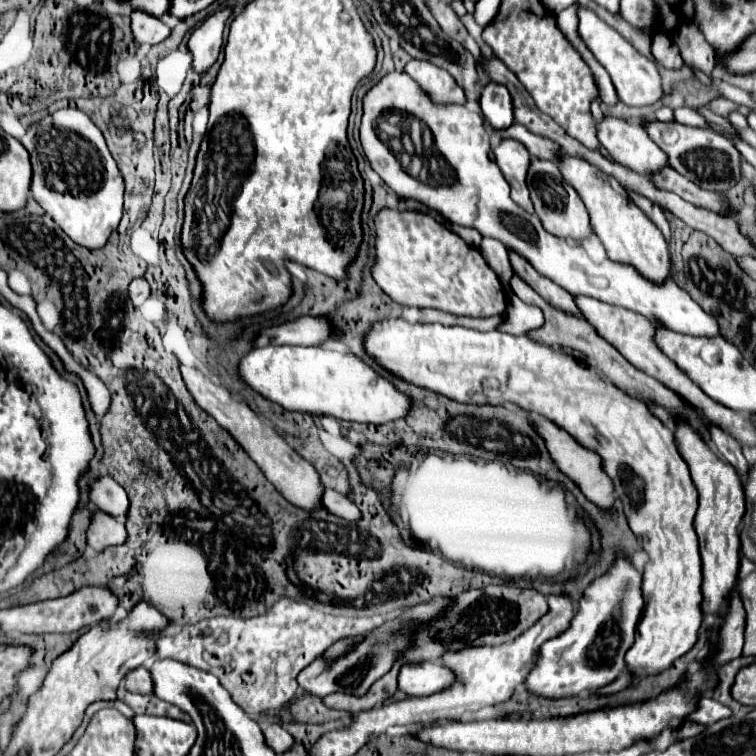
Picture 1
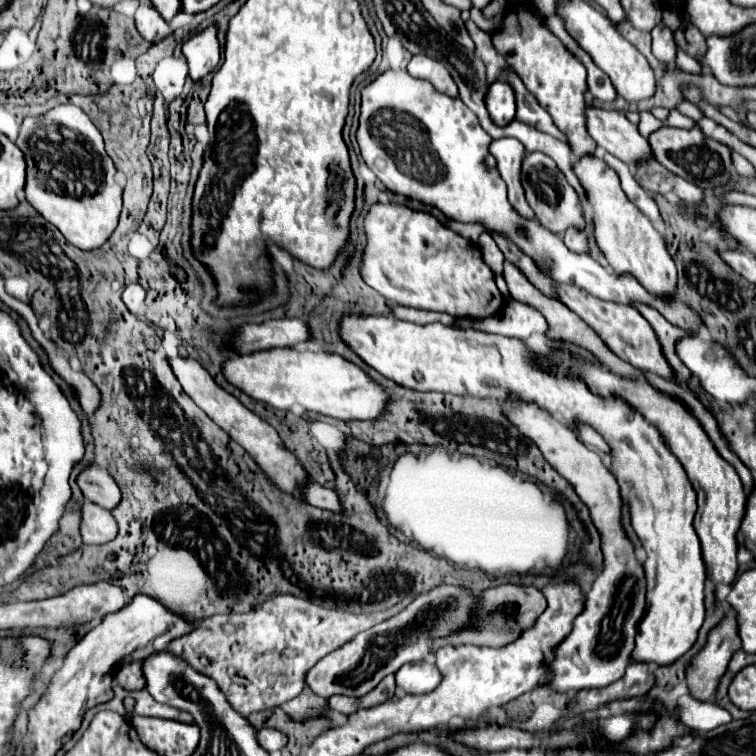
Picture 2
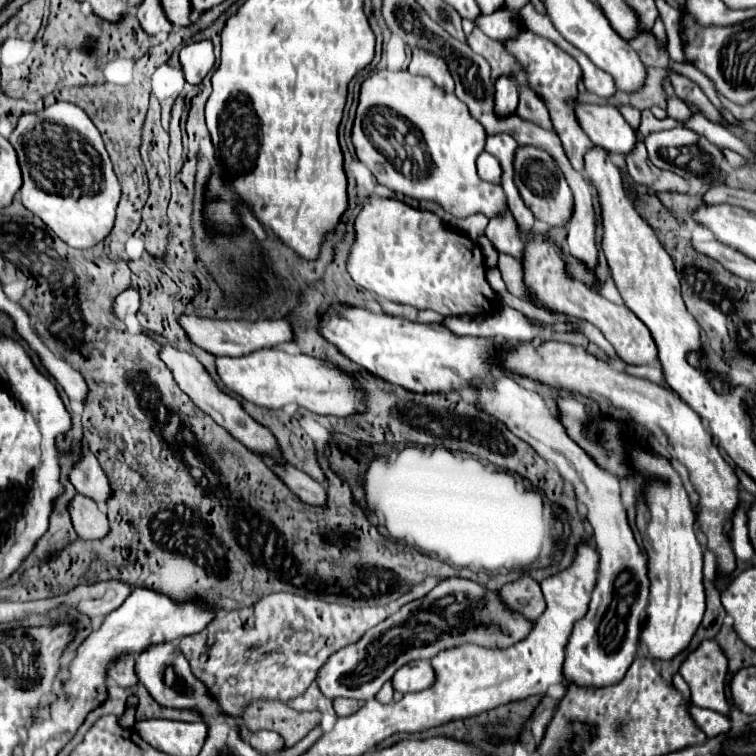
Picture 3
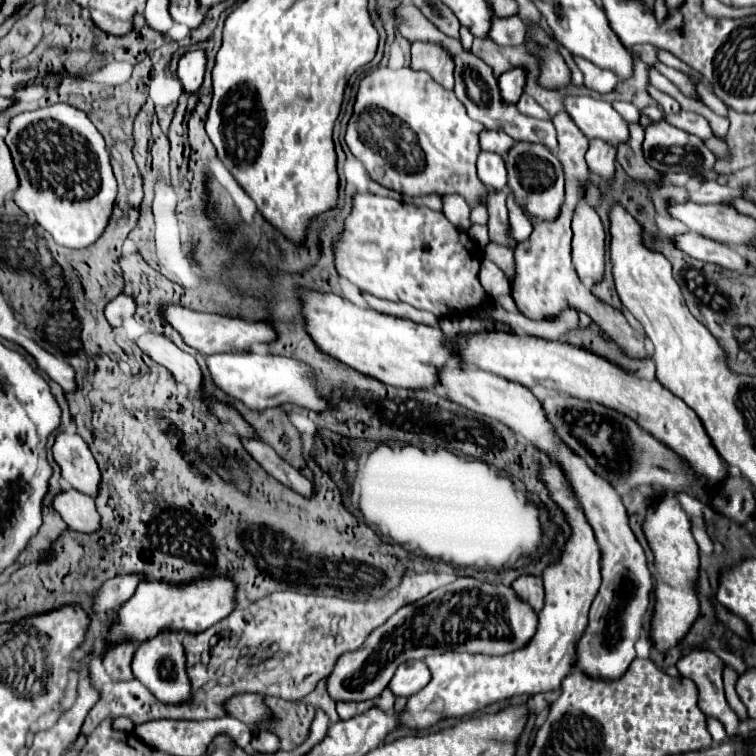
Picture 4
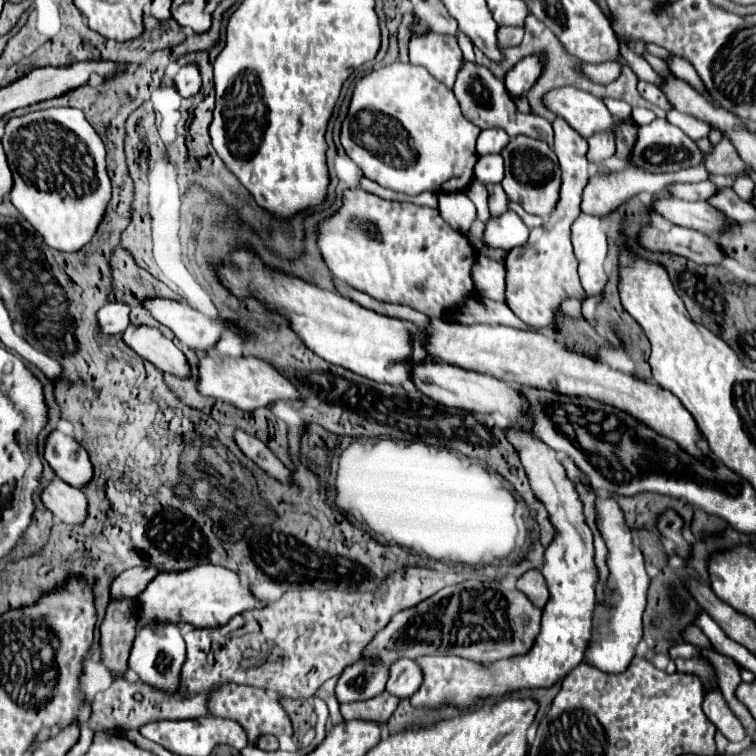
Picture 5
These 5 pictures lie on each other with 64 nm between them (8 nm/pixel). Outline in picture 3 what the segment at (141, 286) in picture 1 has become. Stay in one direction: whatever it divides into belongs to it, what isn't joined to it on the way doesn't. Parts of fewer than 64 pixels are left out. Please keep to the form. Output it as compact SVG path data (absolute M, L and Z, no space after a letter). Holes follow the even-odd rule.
M128 288L124 290L120 296L116 296L114 304L112 304L112 314L120 320L124 320L126 316L130 314L136 314L138 312L138 306L140 306L140 294L138 290L134 288Z

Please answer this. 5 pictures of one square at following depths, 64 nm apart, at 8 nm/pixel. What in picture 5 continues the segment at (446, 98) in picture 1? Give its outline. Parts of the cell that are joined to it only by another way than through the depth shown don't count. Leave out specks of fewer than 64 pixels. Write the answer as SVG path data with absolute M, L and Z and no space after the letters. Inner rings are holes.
M424 32L414 34L410 38L410 62L416 66L424 66L436 80L454 86L456 74L462 68L462 50L458 46L456 36Z

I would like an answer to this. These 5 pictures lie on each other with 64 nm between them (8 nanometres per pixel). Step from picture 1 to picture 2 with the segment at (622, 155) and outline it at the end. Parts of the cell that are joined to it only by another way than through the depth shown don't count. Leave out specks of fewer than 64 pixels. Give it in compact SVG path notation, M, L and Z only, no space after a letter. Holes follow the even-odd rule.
M586 108L586 130L602 150L626 164L638 164L644 156L652 158L648 140L640 136L638 126L634 126L622 112Z

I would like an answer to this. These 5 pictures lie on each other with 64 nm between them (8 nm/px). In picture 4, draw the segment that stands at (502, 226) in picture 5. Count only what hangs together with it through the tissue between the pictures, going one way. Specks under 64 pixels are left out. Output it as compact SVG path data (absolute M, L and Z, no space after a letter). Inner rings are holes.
M508 196L508 220L510 220L510 230L517 243L526 240L532 233L532 224L526 218L524 210Z

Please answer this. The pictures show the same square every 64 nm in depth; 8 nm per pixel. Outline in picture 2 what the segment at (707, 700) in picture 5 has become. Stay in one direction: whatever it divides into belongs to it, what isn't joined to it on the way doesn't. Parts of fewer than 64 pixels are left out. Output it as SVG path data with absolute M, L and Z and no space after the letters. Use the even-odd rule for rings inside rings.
M730 610L726 618L710 632L706 646L692 656L686 666L686 684L690 694L702 702L716 700L716 688L726 672L732 654L740 648L740 638L736 632L736 614Z

